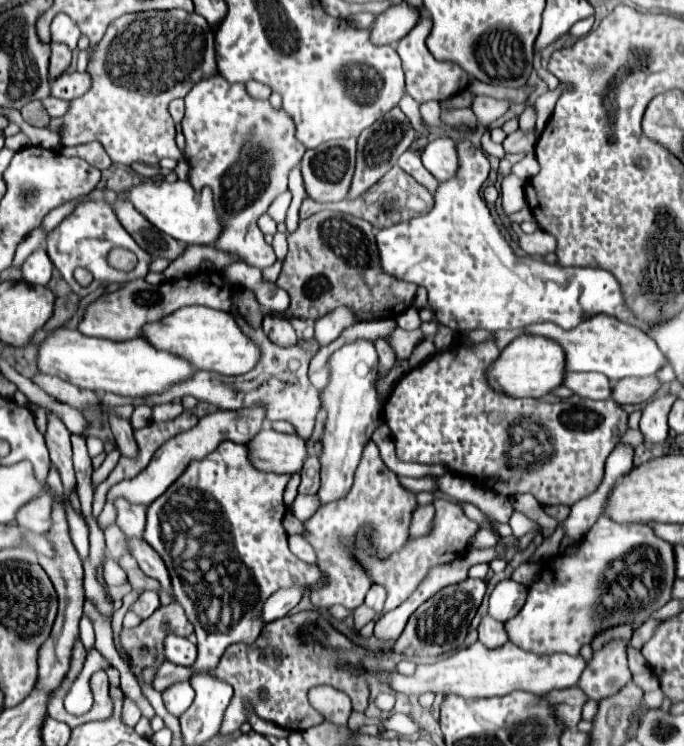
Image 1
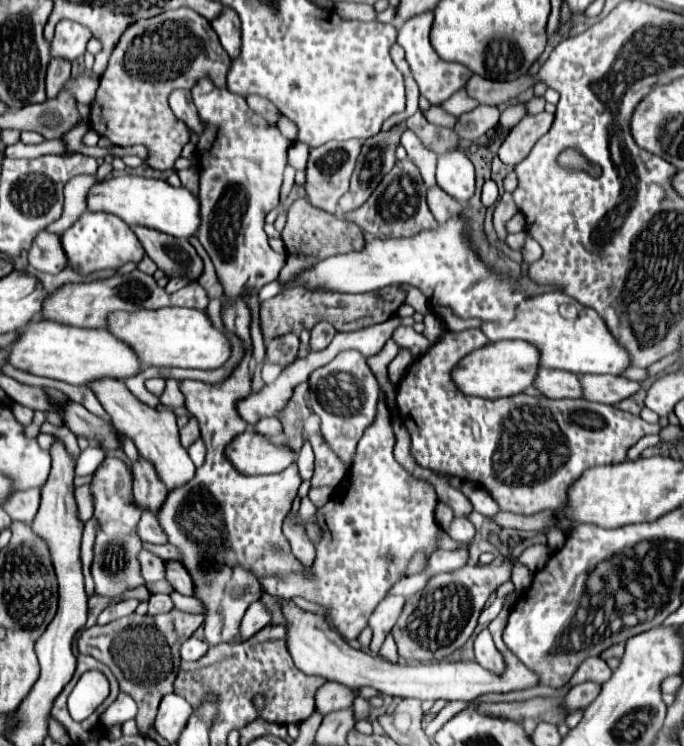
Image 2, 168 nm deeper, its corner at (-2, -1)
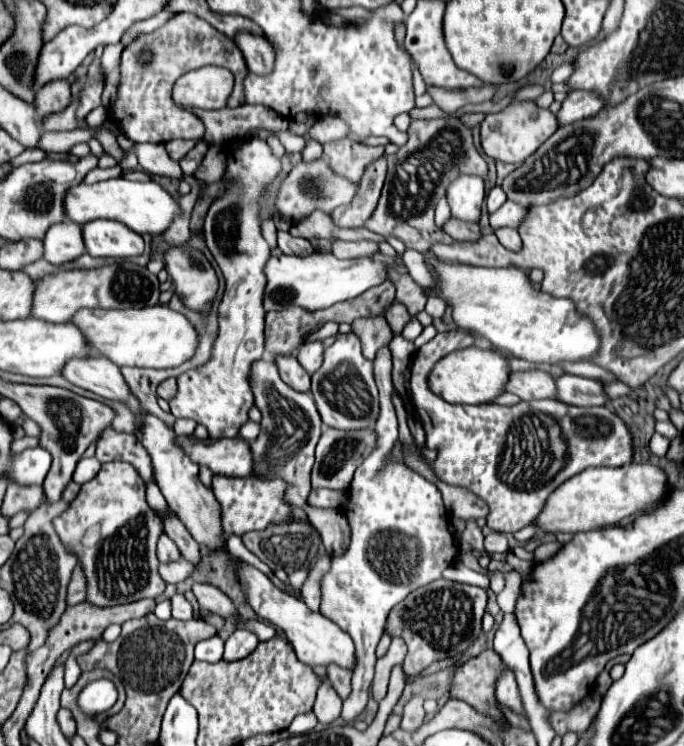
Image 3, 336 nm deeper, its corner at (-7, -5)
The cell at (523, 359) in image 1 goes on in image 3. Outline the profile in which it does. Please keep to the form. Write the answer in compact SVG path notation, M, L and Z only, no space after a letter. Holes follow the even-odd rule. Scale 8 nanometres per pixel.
M469 347L451 353L447 359L441 359L435 365L435 371L431 371L429 387L445 401L481 405L481 403L493 403L505 391L509 375L511 375L511 365L507 353L491 347L489 349Z

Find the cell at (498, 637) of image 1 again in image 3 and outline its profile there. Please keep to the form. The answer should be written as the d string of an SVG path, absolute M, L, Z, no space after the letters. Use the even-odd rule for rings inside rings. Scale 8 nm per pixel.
M503 667L497 683L495 683L495 697L499 703L511 707L513 711L523 713L523 707L519 707L519 693L517 693L517 683L515 675L509 667Z

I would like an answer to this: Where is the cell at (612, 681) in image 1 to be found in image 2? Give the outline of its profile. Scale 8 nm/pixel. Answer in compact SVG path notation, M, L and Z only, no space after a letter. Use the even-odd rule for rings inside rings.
M592 681L574 685L574 687L566 693L566 697L562 699L562 703L566 703L566 713L578 711L578 709L586 709L586 707L596 699L598 691L600 691L600 685L598 685L598 683L592 683Z

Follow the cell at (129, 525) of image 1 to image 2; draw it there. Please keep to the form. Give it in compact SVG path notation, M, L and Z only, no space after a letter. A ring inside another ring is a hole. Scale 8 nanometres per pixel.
M142 511L142 519L138 523L138 535L144 543L154 543L154 545L166 545L166 533L162 531L156 515L152 515L150 511Z

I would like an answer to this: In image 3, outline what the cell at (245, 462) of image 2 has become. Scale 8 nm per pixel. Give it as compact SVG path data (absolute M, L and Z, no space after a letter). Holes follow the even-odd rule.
M179 437L179 443L183 443L183 449L191 455L191 459L195 459L197 465L207 465L215 475L249 477L253 473L251 447L241 437L233 437L233 439L205 439L203 443L193 443L191 437Z

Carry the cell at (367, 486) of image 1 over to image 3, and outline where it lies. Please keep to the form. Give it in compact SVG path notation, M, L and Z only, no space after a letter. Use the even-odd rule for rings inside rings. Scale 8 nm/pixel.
M387 347L379 351L379 359L375 359L375 381L379 387L379 401L381 401L381 413L375 425L377 433L377 445L373 453L361 463L361 467L355 471L355 477L347 489L347 503L343 505L343 511L347 515L349 527L351 527L351 543L343 555L337 555L331 559L331 569L321 579L321 613L337 623L355 643L355 657L357 667L353 671L353 691L343 701L341 719L343 725L351 725L363 713L367 699L369 699L369 687L373 681L373 669L375 669L375 647L385 631L385 621L389 611L401 603L411 591L441 579L441 573L445 567L449 567L457 555L457 543L455 537L449 533L449 515L443 505L439 489L423 479L419 473L411 471L407 465L399 461L391 461L393 449L399 441L397 431L397 417L391 403L393 395L393 383L391 383L391 353Z

